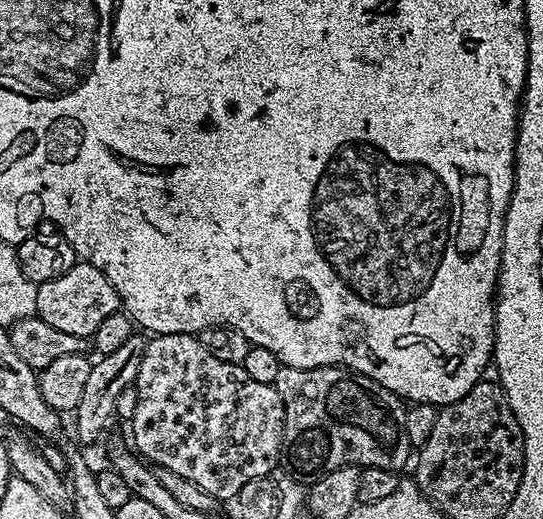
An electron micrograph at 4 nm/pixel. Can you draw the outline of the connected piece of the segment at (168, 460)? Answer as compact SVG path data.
M153 335L145 343L140 375L134 386L138 390L138 410L134 410L130 428L135 451L149 465L174 470L174 474L198 482L216 501L235 501L242 486L268 478L280 464L284 407L278 390L266 382L254 382L243 364L214 358L195 335Z

